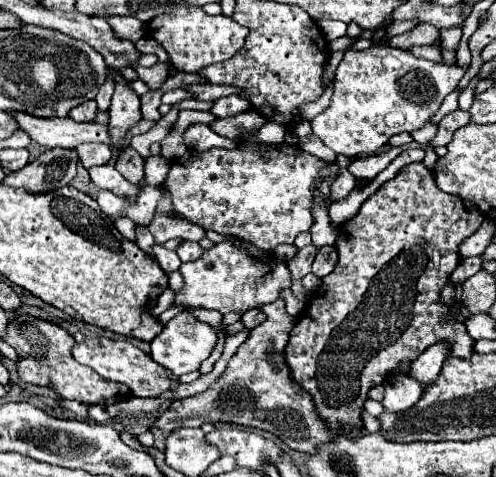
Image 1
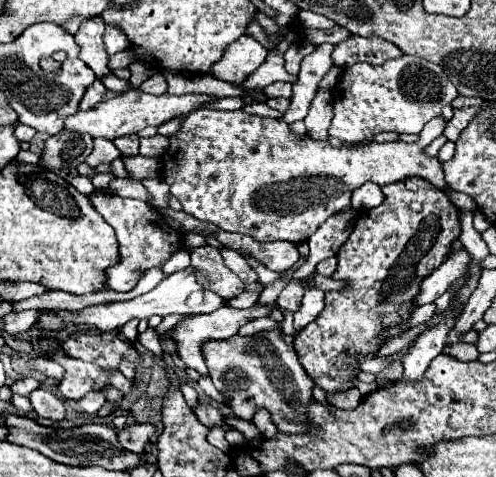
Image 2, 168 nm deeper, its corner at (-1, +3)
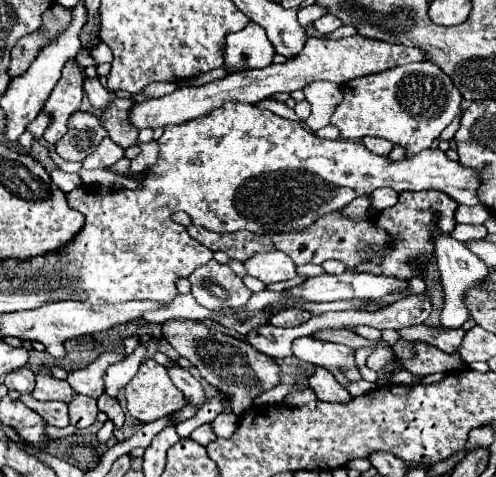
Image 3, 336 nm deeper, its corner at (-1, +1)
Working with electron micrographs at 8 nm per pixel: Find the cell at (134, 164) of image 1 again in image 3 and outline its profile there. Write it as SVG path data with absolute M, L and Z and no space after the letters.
M113 99L111 105L101 115L103 125L109 133L109 139L115 141L119 147L127 149L137 145L137 129L127 123L127 111L133 105L133 99Z

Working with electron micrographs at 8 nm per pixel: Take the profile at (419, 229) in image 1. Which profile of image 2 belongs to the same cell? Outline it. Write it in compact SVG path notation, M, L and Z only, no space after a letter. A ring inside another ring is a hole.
M405 179L403 183L391 183L391 187L381 187L385 193L385 201L379 207L363 211L357 215L355 231L349 235L347 243L337 253L339 265L333 273L333 279L347 281L343 291L325 295L325 309L321 315L299 331L295 337L295 351L299 363L307 371L307 375L327 393L349 389L351 379L357 377L357 363L361 359L371 357L383 345L379 335L393 325L399 325L411 315L411 299L415 299L415 291L419 291L421 281L437 269L451 249L451 243L459 237L459 215L449 197L431 187L431 183L423 183L423 179ZM413 203L421 205L419 211L413 211Z

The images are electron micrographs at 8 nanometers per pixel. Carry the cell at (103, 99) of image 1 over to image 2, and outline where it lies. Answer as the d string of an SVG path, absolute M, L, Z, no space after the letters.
M89 17L81 23L79 31L75 33L75 41L79 43L79 59L83 59L97 77L103 77L107 73L111 73L107 69L107 53L105 53L105 45L103 45L103 31L105 31L105 23L103 19L97 17Z

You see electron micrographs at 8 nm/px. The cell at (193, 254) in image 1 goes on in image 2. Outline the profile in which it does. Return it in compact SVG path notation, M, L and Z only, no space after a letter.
M197 247L191 253L191 267L197 273L197 283L203 289L217 293L221 299L229 301L245 291L245 283L225 267L225 261L215 247Z

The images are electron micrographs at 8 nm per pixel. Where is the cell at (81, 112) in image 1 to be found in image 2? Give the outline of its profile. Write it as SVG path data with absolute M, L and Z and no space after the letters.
M95 79L95 83L87 87L87 91L85 91L83 99L81 99L79 109L81 109L81 111L87 111L87 109L95 107L97 103L101 103L105 97L107 97L107 89L105 89L105 85L103 85L99 79Z

